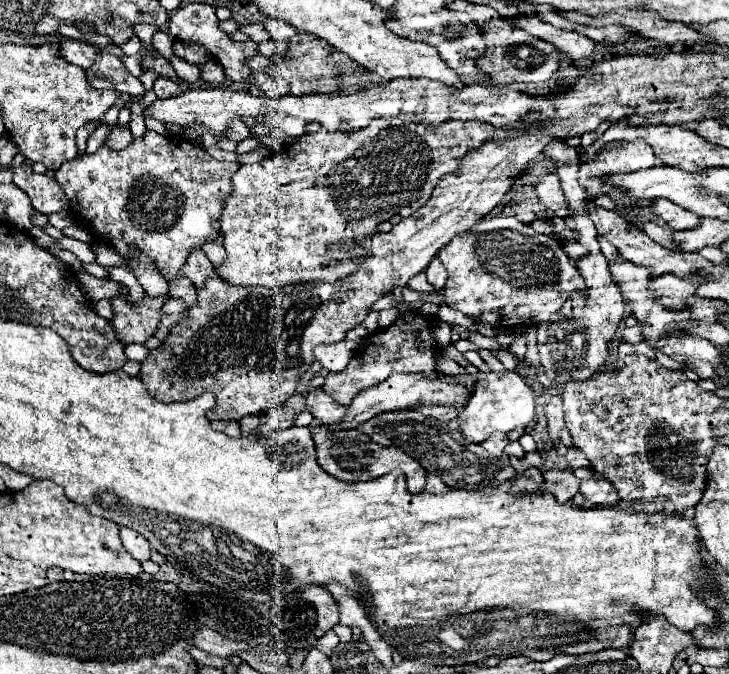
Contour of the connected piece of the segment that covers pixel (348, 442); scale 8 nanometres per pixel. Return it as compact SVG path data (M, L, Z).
M319 424L319 426L309 426L313 440L315 440L315 450L317 450L317 462L325 472L329 472L335 478L341 478L345 482L359 482L359 480L371 480L377 476L383 476L385 472L391 472L393 468L405 470L407 476L407 488L409 492L421 492L425 486L425 470L405 452L401 452L395 446L379 446L369 436L365 436L359 430L337 430L329 424Z

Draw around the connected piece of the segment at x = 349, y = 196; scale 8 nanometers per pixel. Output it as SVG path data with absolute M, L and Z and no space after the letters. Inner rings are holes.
M377 118L367 128L361 128L361 130L351 132L351 134L327 132L325 128L317 130L315 134L305 134L297 142L293 142L285 152L281 152L277 156L269 156L269 158L265 158L263 162L257 162L257 164L241 164L239 170L235 172L235 176L233 176L233 194L227 196L225 208L223 208L223 214L221 214L221 236L223 236L223 246L227 250L227 260L225 260L225 264L221 264L217 274L223 280L227 280L229 284L233 284L233 286L269 286L269 288L285 286L285 284L297 284L297 282L333 282L333 280L341 280L343 276L353 274L365 260L363 250L357 246L359 244L357 236L373 234L377 224L383 222L383 220L389 220L393 214L399 212L401 206L407 206L407 204L411 204L413 200L417 200L421 196L429 196L433 192L433 188L437 186L437 180L443 174L459 170L459 166L461 166L463 158L467 156L467 152L481 148L485 142L505 144L507 140L515 140L515 138L521 138L521 136L527 136L527 134L529 132L525 132L525 130L503 130L503 128L497 130L491 124L475 122L475 120L467 120L467 122L449 120L449 122L439 124L437 128L425 128L425 126L417 126L417 124L411 124L411 122L395 126L395 122L391 122L391 118Z

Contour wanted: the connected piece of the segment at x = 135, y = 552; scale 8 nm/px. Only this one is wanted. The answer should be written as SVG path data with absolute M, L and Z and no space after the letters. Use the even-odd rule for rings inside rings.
M121 528L121 540L123 540L123 546L127 548L127 552L129 552L135 560L139 560L139 562L149 560L151 548L149 548L149 542L147 542L141 534L133 532L131 528Z

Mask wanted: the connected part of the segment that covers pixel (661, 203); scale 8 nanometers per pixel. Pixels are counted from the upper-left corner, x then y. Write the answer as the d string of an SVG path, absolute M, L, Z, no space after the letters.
M655 200L655 214L663 218L673 230L693 230L701 224L701 216L689 212L669 200Z

